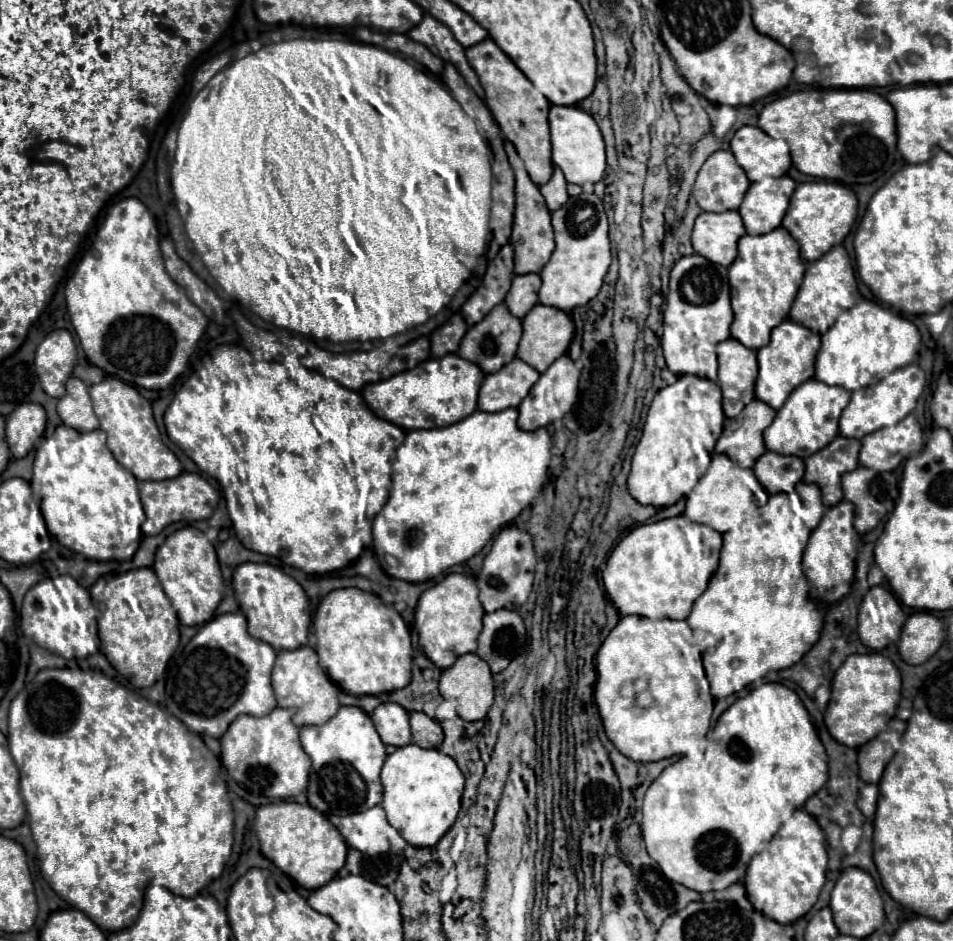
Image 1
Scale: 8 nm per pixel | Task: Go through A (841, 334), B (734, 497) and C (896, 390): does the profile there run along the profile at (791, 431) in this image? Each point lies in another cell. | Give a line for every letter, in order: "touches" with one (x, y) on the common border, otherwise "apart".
A: touches (832, 385)
B: apart
C: touches (841, 412)

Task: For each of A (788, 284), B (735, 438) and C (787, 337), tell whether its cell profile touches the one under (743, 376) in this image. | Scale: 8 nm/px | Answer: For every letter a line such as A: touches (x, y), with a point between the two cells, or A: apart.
A: touches (743, 344)
B: touches (741, 409)
C: touches (757, 374)

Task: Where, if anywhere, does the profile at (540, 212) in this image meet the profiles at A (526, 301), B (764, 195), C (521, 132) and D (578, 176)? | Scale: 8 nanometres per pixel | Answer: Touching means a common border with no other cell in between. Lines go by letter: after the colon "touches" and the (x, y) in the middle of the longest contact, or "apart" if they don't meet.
A: touches (527, 273)
B: apart
C: touches (523, 163)
D: apart

